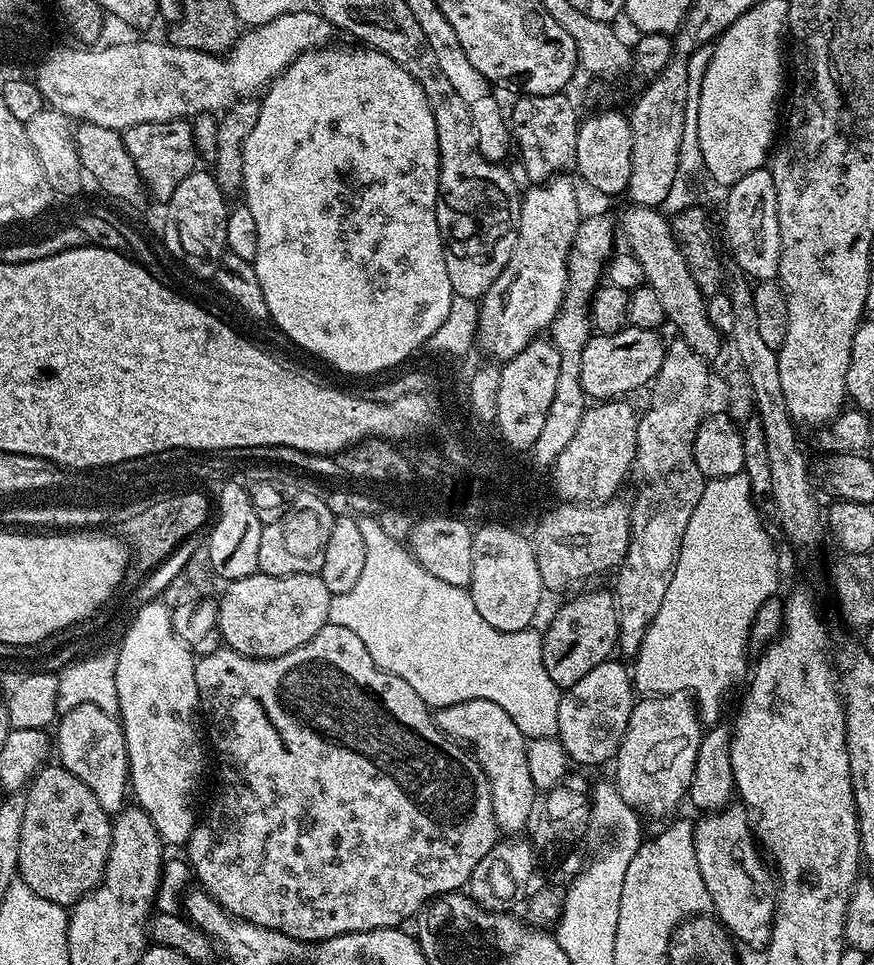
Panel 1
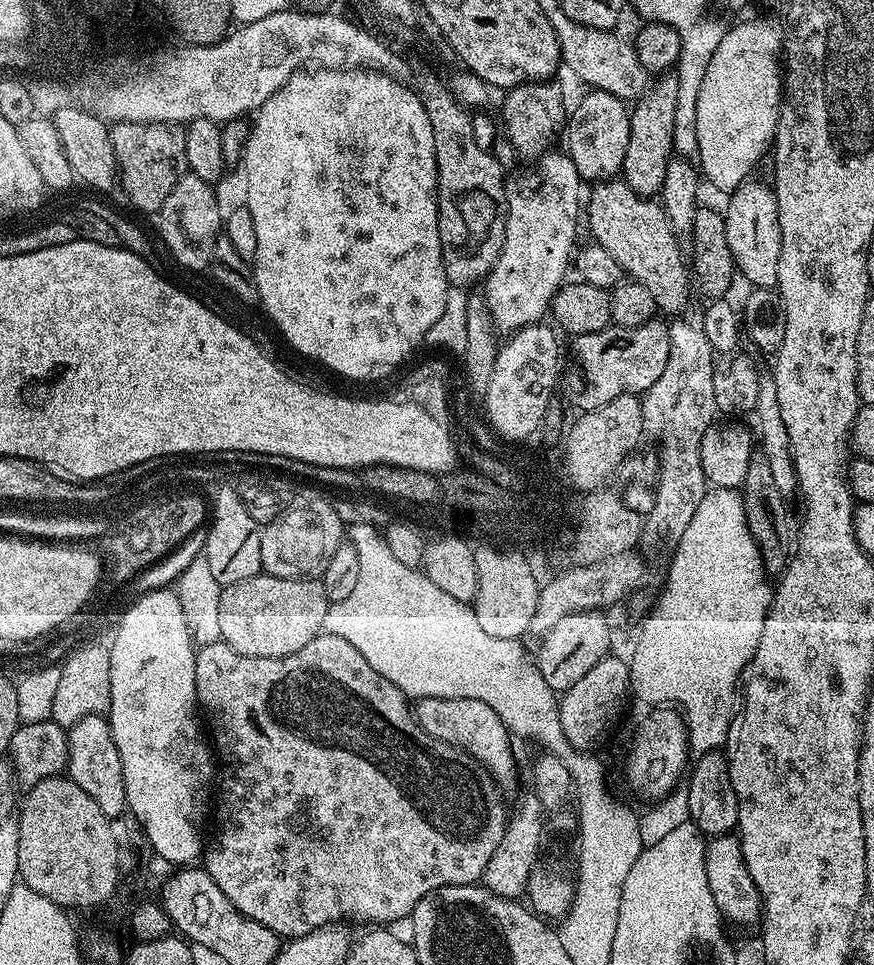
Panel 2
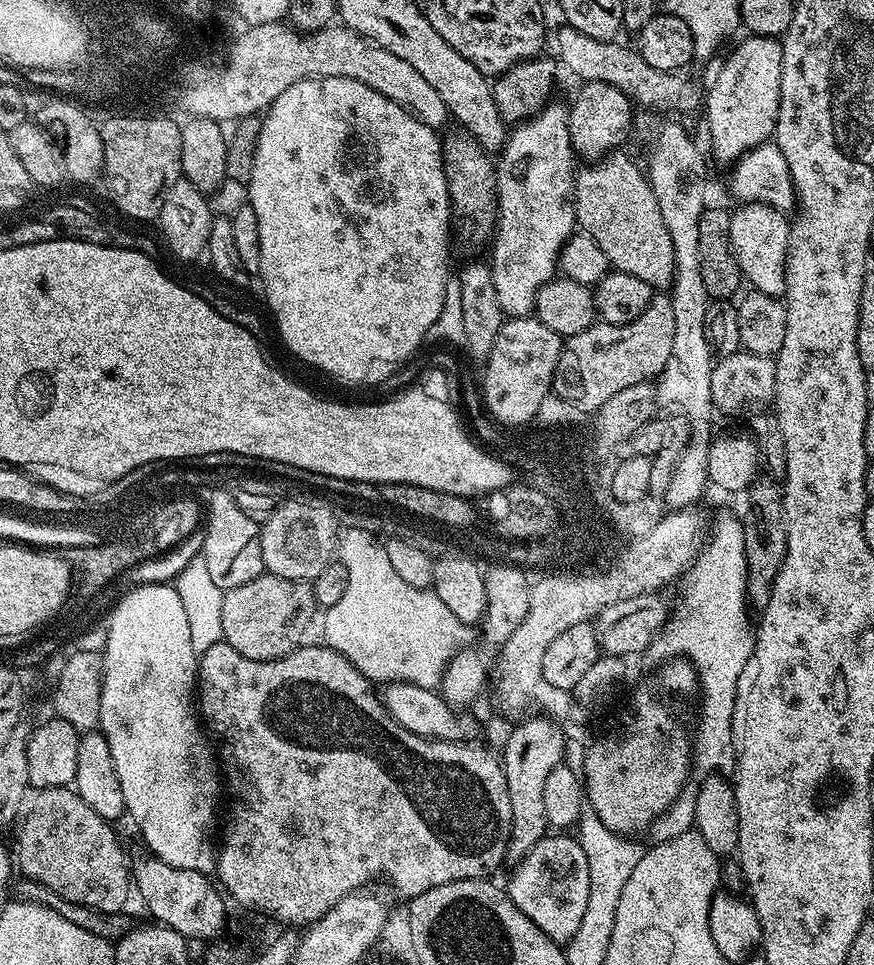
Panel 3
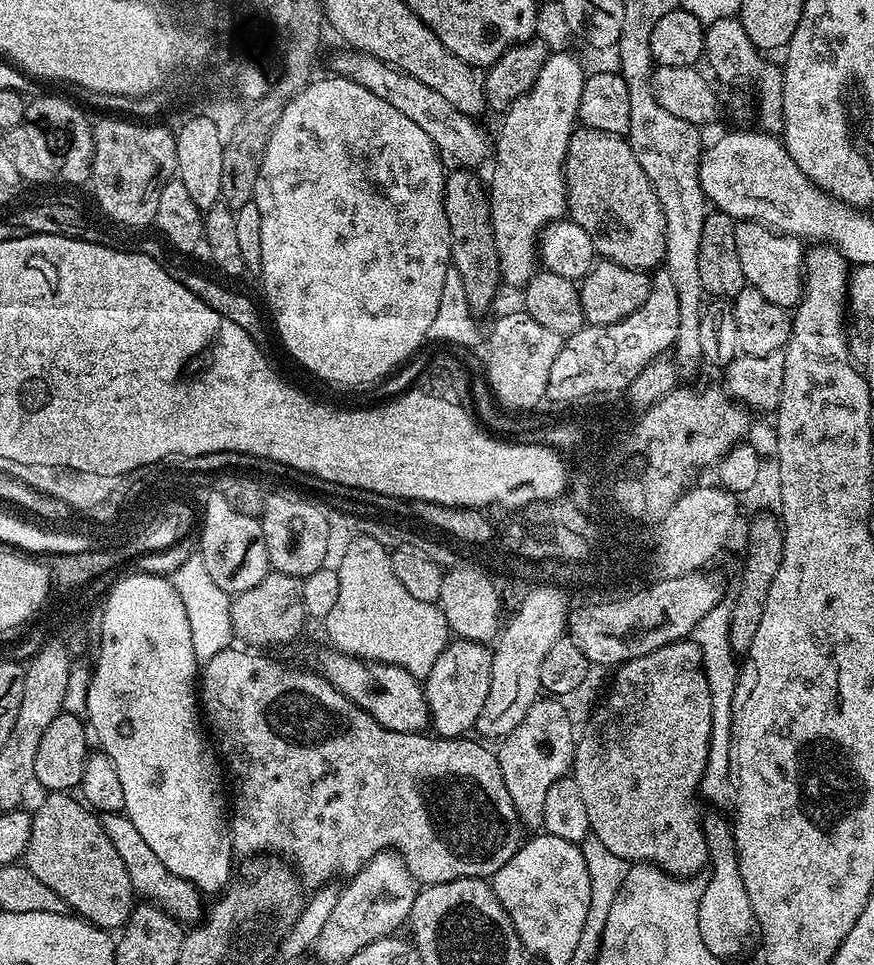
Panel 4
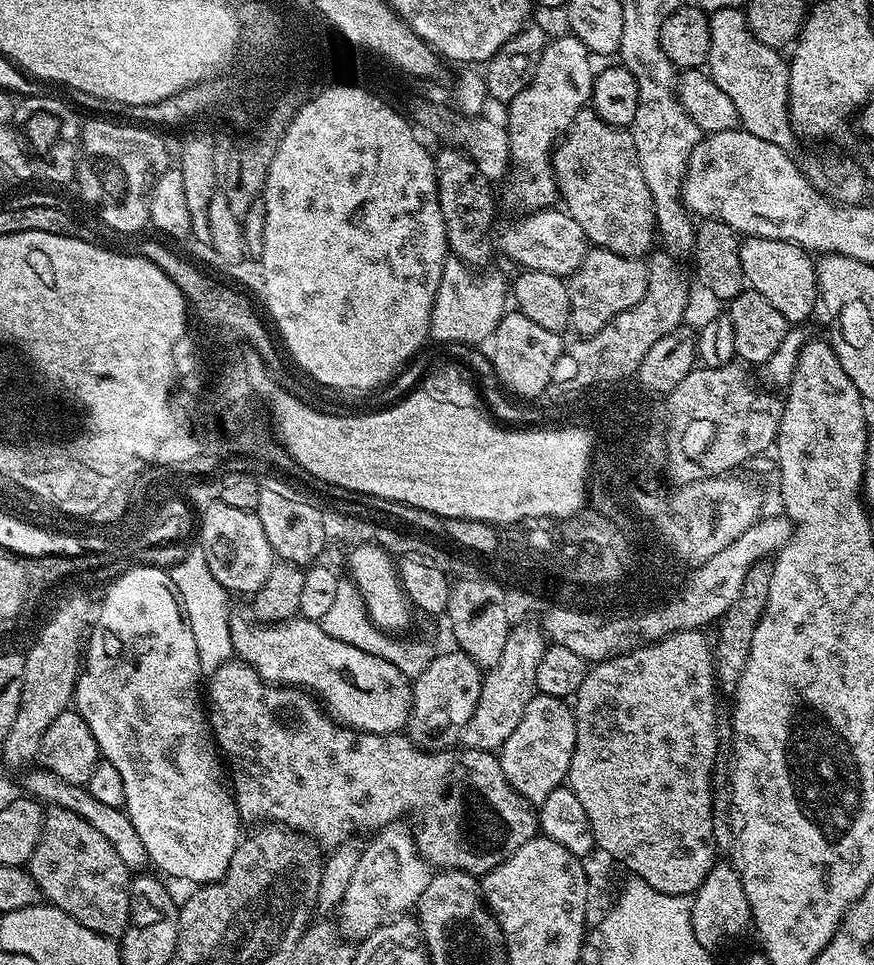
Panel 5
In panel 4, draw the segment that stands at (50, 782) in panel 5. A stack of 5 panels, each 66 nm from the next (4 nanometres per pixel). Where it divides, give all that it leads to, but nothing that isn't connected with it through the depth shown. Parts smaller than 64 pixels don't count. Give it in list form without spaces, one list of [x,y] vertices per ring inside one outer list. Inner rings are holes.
[[[101,813],[98,819],[103,832],[114,846],[114,850],[118,851],[118,860],[126,868],[133,893],[140,898],[151,898],[159,907],[163,908],[166,914],[170,914],[175,920],[180,921],[181,925],[195,925],[206,911],[206,904],[200,901],[202,899],[200,889],[195,888],[190,882],[186,882],[186,878],[178,878],[178,874],[170,874],[170,870],[166,870],[166,866],[162,866],[162,862],[158,862],[158,854],[154,854],[154,850],[150,850],[150,846],[146,846],[142,834],[138,834],[138,830],[124,813]]]

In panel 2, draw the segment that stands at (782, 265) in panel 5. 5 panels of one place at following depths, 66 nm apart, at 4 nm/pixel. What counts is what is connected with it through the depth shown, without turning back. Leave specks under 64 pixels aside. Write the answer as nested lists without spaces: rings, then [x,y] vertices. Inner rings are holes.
[[[745,182],[727,197],[728,209],[722,215],[726,222],[726,242],[730,242],[730,254],[736,263],[736,271],[749,280],[752,288],[776,288],[778,278],[778,254],[780,253],[780,227],[778,226],[778,202],[775,191],[764,184]]]

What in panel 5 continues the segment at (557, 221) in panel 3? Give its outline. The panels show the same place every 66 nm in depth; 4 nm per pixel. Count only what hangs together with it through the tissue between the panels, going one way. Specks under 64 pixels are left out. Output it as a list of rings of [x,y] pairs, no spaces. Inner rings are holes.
[[[565,34],[557,40],[556,37],[549,39],[546,50],[542,50],[542,58],[538,58],[538,66],[534,70],[534,78],[530,78],[530,86],[526,86],[526,90],[522,90],[513,100],[508,101],[506,127],[510,171],[502,187],[504,187],[504,204],[508,208],[513,208],[513,213],[527,214],[542,208],[553,207],[557,203],[556,177],[552,174],[552,154],[560,137],[574,122],[574,118],[589,107],[594,75],[591,62],[593,63],[588,48],[578,37]]]

